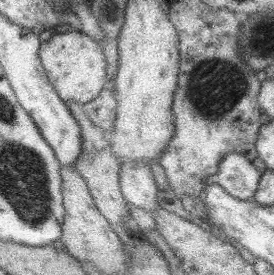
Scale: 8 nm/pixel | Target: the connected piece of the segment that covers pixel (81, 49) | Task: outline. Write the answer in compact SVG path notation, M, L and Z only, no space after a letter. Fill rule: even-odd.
M74 30L55 33L49 40L41 42L39 58L45 75L62 101L74 101L83 105L103 94L107 75L106 56L101 43L91 36Z

